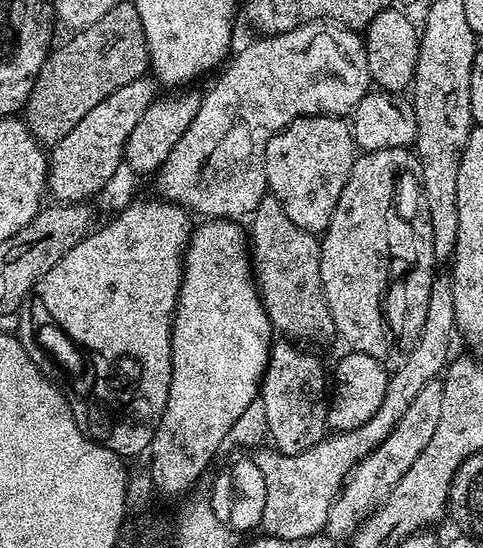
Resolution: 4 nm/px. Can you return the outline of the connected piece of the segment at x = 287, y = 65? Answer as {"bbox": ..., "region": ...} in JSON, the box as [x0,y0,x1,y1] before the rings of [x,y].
{"bbox":[154,20,372,221],"region":[[[311,20],[288,32],[255,39],[259,40],[245,45],[230,57],[229,63],[218,73],[215,85],[202,93],[197,118],[189,122],[189,130],[185,130],[181,142],[169,150],[169,158],[165,158],[154,177],[159,191],[156,193],[162,199],[180,204],[192,213],[200,212],[203,218],[238,221],[239,216],[250,217],[269,192],[265,174],[267,143],[298,116],[346,117],[372,87],[363,36],[354,28]]]}

